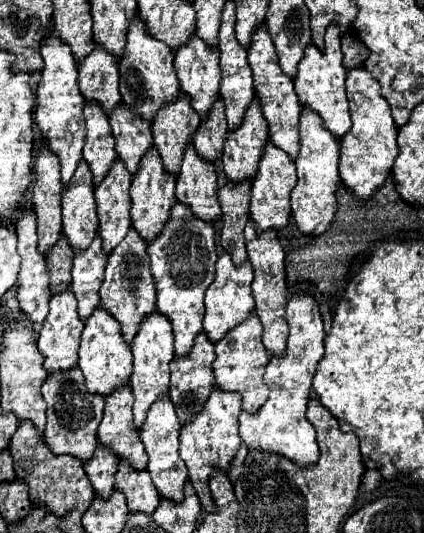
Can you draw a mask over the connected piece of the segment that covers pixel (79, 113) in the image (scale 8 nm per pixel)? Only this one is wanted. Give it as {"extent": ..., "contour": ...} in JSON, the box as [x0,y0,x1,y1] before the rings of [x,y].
{"extent":[35,35,85,185],"contour":[[[49,35],[41,45],[41,57],[45,61],[45,69],[41,73],[41,81],[37,87],[37,111],[35,121],[47,143],[49,151],[59,157],[61,165],[61,183],[69,185],[77,165],[83,161],[83,145],[85,145],[85,119],[83,105],[85,97],[77,89],[77,65],[69,51],[69,47],[55,35]]]}

